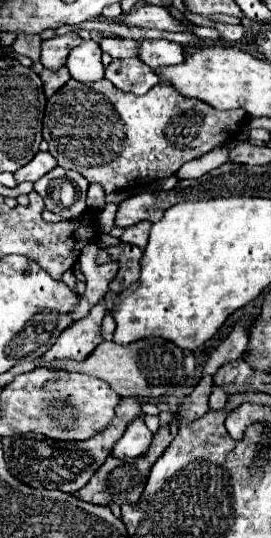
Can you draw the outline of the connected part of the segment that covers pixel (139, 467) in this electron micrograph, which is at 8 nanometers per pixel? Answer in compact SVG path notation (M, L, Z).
M160 426L160 430L154 434L154 442L148 450L146 456L140 456L136 460L118 460L114 456L108 456L108 460L100 466L100 470L96 472L96 476L92 476L92 480L82 488L82 490L77 491L74 496L86 500L86 502L92 502L92 504L136 504L142 490L144 490L144 484L148 480L148 474L150 474L150 468L152 464L158 460L158 456L166 450L166 446L172 442L172 436L170 432L166 432L164 426Z

